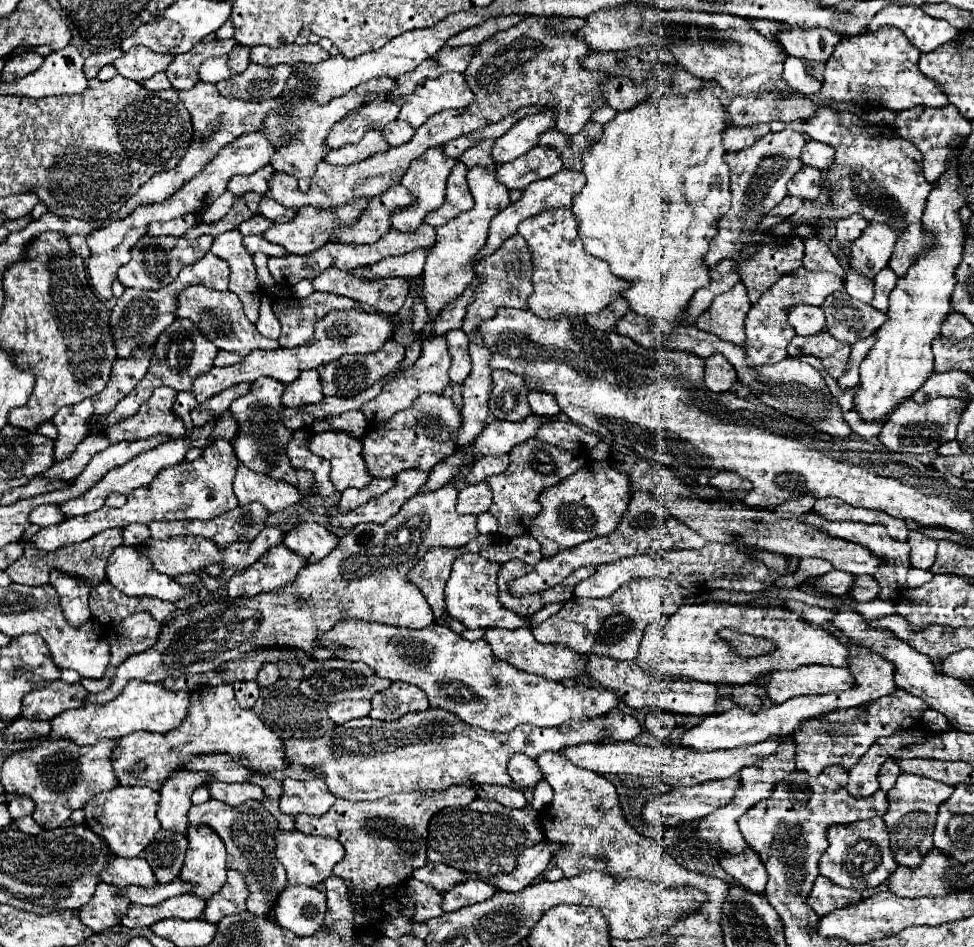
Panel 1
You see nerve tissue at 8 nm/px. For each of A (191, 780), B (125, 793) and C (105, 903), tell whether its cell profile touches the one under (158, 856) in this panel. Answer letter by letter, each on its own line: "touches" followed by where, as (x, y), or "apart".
A: touches (173, 831)
B: touches (151, 841)
C: apart

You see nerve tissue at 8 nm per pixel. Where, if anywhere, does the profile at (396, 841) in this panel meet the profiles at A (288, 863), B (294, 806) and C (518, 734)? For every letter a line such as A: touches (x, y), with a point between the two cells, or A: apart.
A: touches (328, 837)
B: touches (316, 815)
C: touches (405, 791)

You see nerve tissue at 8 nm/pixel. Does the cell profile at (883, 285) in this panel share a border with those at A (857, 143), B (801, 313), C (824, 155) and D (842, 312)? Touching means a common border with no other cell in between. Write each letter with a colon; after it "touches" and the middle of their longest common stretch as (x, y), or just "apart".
A: touches (893, 271)
B: apart
C: apart
D: touches (877, 309)

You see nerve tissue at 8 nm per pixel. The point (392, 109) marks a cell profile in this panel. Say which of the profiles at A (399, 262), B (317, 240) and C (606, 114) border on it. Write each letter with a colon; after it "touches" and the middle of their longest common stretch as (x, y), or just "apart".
A: apart
B: apart
C: apart

